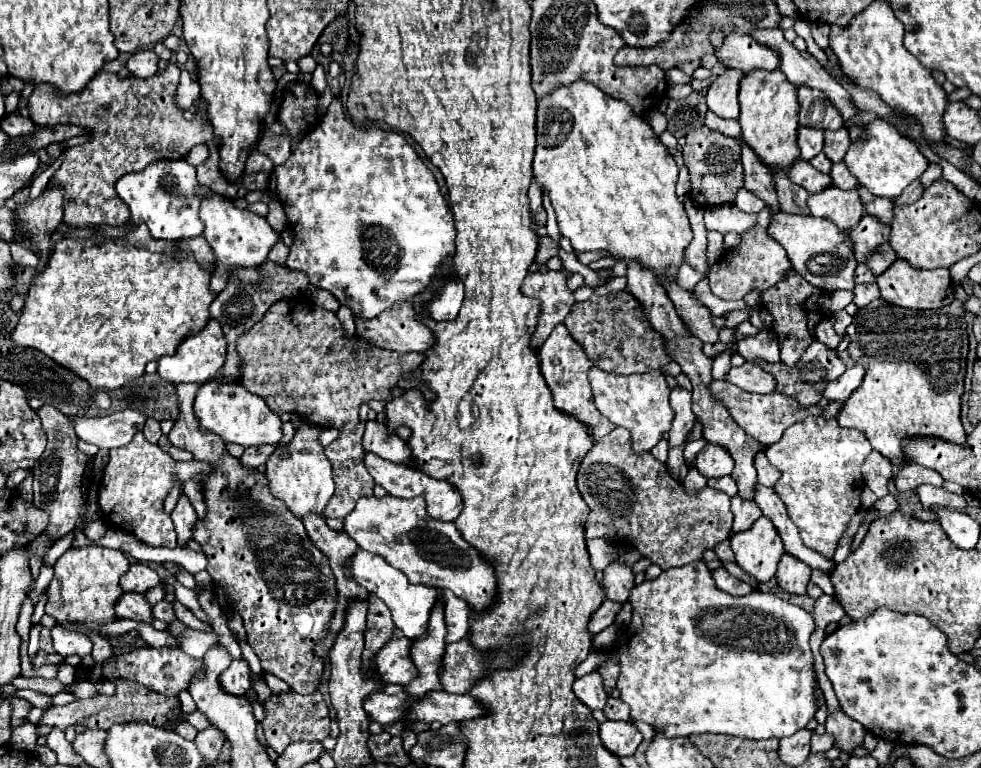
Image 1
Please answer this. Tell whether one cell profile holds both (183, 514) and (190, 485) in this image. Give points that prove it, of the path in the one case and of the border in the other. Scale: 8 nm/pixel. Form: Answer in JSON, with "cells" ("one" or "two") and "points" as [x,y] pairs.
{"cells":"two","points":[[183,493],[190,499],[190,502],[194,507],[194,510],[196,511],[198,518]]}

